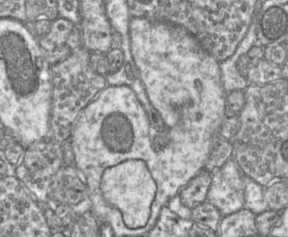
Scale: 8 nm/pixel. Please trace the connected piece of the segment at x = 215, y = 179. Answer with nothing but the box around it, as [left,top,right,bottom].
[206,158,244,217]

